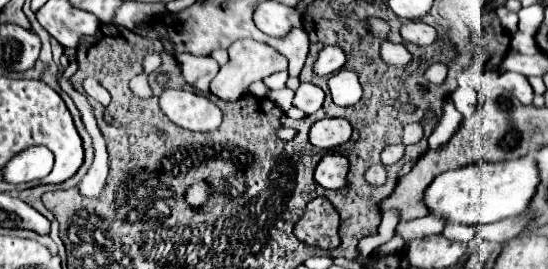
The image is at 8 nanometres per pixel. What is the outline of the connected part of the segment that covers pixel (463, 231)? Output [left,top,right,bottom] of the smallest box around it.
[443,224,473,242]

